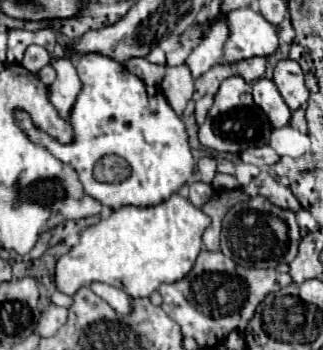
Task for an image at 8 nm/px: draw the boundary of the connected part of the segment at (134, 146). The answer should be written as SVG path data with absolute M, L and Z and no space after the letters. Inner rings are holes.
M83 54L75 62L77 74L83 82L83 90L71 112L71 126L75 130L75 140L71 144L59 144L47 134L39 132L25 112L17 112L21 128L35 140L43 144L53 156L71 164L79 174L85 194L109 208L121 206L157 206L175 194L195 170L193 154L189 148L189 136L185 122L173 112L163 94L157 94L157 106L153 106L147 86L141 78L131 74L123 64L101 56ZM107 154L121 156L131 166L131 186L109 186L93 178L93 166Z

